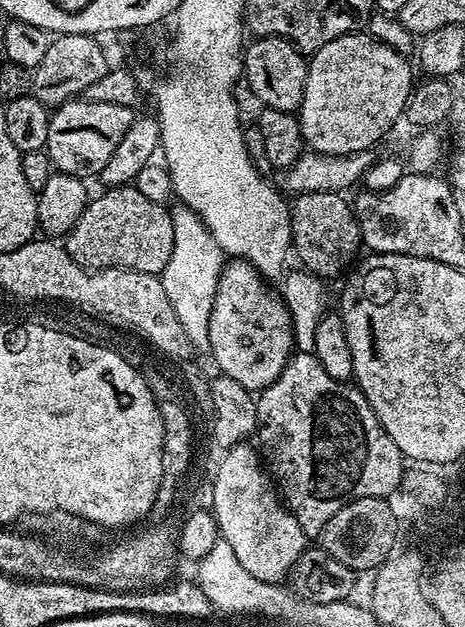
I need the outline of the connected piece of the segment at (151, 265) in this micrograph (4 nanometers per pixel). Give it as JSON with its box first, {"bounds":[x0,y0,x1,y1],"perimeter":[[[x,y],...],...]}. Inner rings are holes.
{"bounds":[66,184,174,275],"perimeter":[[[125,184],[113,186],[89,201],[88,207],[74,224],[74,228],[66,236],[66,249],[70,257],[89,270],[102,270],[110,266],[123,266],[125,270],[150,272],[159,275],[170,260],[170,252],[174,248],[174,228],[172,215],[163,205],[148,200],[138,192],[135,185]]]}

